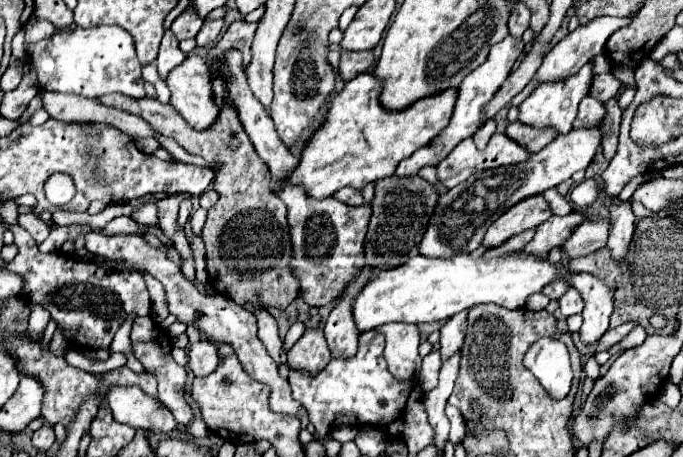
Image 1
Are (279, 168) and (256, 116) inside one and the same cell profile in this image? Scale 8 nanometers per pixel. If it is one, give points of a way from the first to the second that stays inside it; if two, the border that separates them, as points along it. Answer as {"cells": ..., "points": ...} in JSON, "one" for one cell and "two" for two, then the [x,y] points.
{"cells":"one","points":[[268,155],[250,123]]}

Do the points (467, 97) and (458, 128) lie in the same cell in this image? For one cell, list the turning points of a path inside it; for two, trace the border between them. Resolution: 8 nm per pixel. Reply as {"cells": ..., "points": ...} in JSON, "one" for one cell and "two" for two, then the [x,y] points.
{"cells":"one","points":[[461,113]]}

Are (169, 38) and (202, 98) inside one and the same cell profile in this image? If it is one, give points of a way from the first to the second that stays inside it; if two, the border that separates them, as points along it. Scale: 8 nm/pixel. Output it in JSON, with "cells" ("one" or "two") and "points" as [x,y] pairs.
{"cells":"two","points":[[165,79],[176,66],[179,66],[187,58],[187,56]]}

